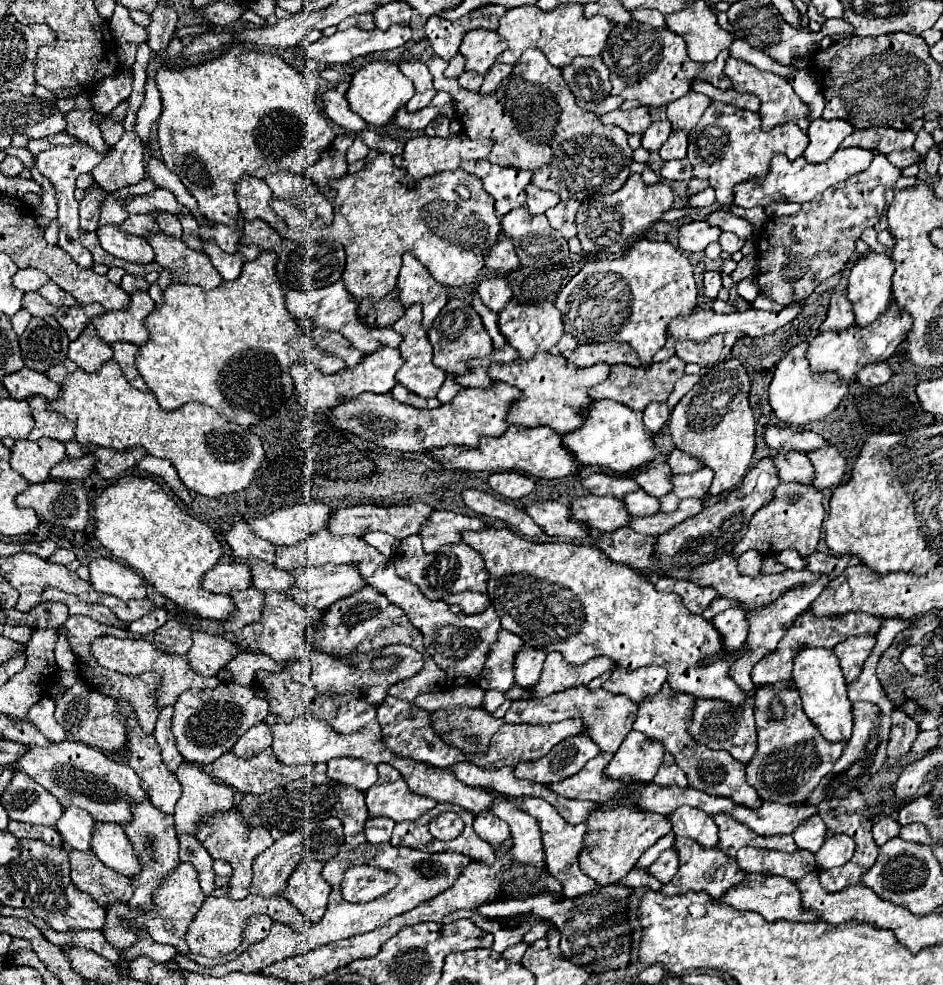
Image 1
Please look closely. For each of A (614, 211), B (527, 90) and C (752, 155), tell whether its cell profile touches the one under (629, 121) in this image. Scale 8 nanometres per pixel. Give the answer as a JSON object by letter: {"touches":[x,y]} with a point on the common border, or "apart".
{"A":"apart","B":{"touches":[616,126]},"C":"apart"}

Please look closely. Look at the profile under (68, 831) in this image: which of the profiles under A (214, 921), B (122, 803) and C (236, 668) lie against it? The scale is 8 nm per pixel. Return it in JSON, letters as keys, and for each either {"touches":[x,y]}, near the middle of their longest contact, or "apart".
{"A":"apart","B":{"touches":[82,809]},"C":"apart"}

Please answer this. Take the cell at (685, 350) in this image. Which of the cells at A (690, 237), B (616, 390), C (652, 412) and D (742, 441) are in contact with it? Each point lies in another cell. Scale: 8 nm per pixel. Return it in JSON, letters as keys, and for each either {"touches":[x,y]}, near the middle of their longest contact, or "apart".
{"A":"apart","B":{"touches":[681,359]},"C":"apart","D":{"touches":[713,364]}}

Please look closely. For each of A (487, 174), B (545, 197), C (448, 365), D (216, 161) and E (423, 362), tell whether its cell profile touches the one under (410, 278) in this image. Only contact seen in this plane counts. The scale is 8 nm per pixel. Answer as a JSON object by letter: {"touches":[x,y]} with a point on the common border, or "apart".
{"A":"apart","B":"apart","C":{"touches":[437,314]},"D":"apart","E":{"touches":[421,314]}}

